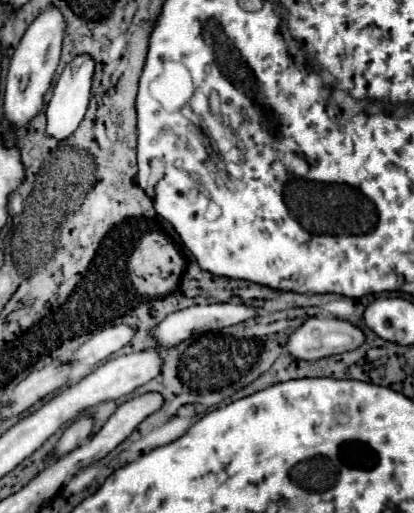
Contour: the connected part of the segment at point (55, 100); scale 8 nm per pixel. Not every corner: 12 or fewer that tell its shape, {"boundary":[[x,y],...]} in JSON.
{"boundary":[[78,54],[48,102],[46,132],[70,136],[88,110],[94,58]]}

